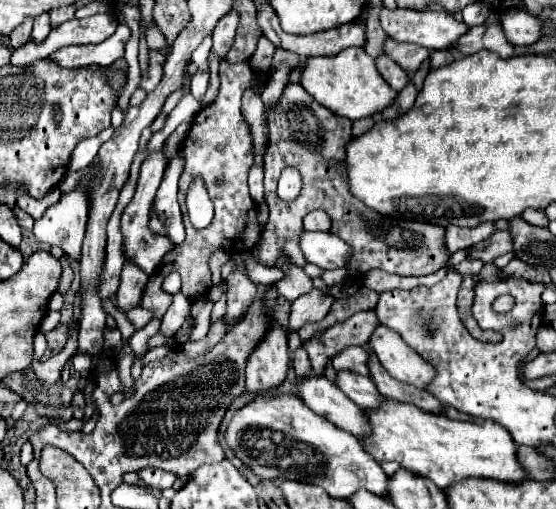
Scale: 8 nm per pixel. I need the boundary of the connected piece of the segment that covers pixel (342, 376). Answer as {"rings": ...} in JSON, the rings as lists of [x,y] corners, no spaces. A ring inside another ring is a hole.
{"rings":[[[338,371],[336,387],[344,391],[344,395],[348,395],[364,411],[376,409],[380,405],[380,391],[370,377],[362,377],[350,371]]]}

